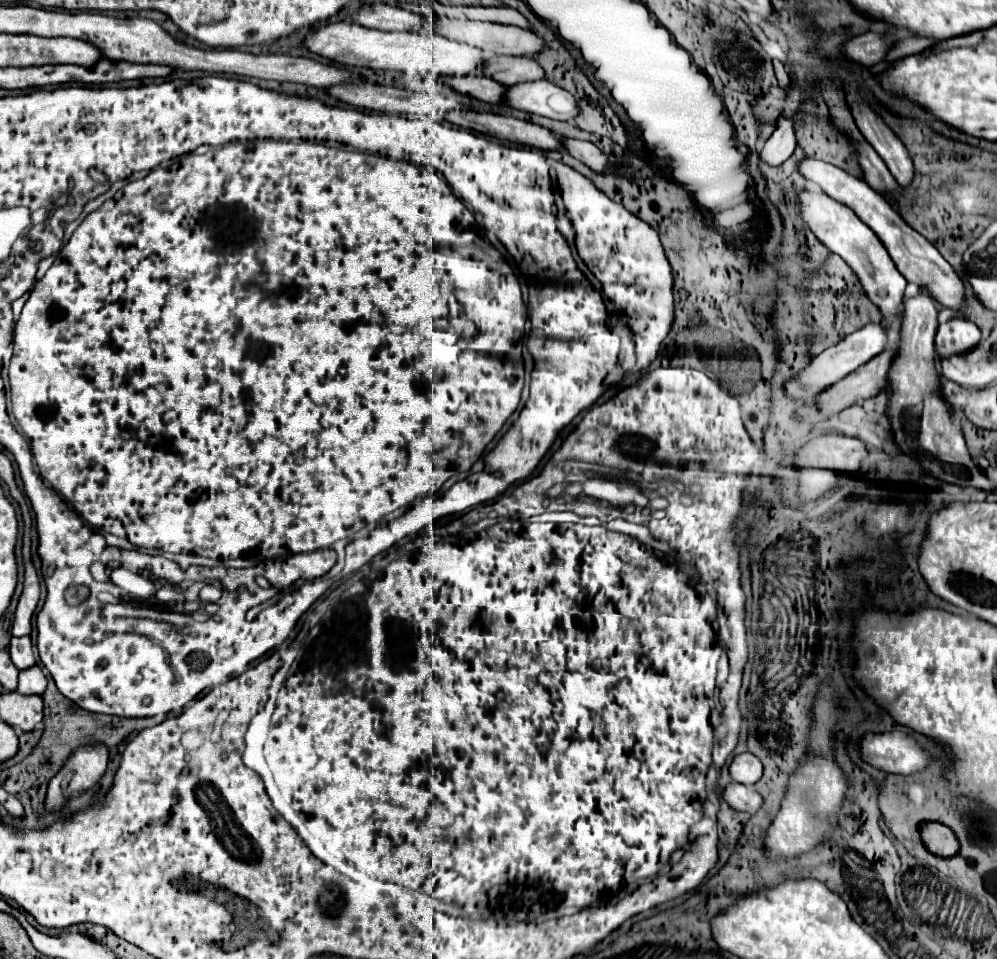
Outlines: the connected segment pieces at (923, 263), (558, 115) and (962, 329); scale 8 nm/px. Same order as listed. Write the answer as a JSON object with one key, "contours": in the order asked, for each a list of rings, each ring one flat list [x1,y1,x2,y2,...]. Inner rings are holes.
{"contours":[[[816,158,800,160,798,162,798,172,808,182,814,182,816,186,820,186,834,200,850,206,858,214,858,218,866,226,870,226,874,230,874,234,882,240,882,244,886,246,886,250,888,250,890,258,894,260,896,268,900,270,900,274,908,282,916,284,918,288,928,286,928,290,934,292,934,298,942,306,948,306,948,308,954,308,954,310,962,308,962,304,964,304,964,286,962,286,962,280,958,278,958,274,952,270,952,266,942,258,942,254,922,234,918,234,914,228,910,228,894,212,894,208,884,198,880,198,880,194,874,192,864,180,858,180,858,178,850,176,848,172,844,172,842,168,838,168,834,164,828,164,828,162,822,162,822,160,816,160]],[[548,80,520,82,516,86,506,88,504,96,506,98,502,104,516,110,524,110,528,114,546,116,552,120,574,122,574,116,578,114,574,96]],[[952,318,938,326,934,346,938,356,950,358,952,354,968,352,978,342,980,342,980,330,976,324,964,318]]]}

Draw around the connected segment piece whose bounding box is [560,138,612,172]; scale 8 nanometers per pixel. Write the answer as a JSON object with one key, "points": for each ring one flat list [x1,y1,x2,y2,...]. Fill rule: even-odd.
{"points":[[560,138,562,140,562,148,576,160,580,160,582,164,586,164,592,170,608,170,612,168,606,154,600,152,592,142,584,142,584,140,574,140,574,138]]}

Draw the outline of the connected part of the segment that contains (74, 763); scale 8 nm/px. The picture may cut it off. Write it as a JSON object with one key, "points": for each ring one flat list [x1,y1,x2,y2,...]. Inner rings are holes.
{"points":[[86,744,76,748,58,774,50,780,46,808,62,810,72,792,92,788,104,774,108,764,108,748,104,744]]}

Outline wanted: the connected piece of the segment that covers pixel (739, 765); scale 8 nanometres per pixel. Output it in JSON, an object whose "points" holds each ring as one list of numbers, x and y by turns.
{"points":[[744,752,744,754,738,754,738,756,732,758,728,772,730,772,730,778,734,782,754,786,762,776,762,762,754,754]]}

